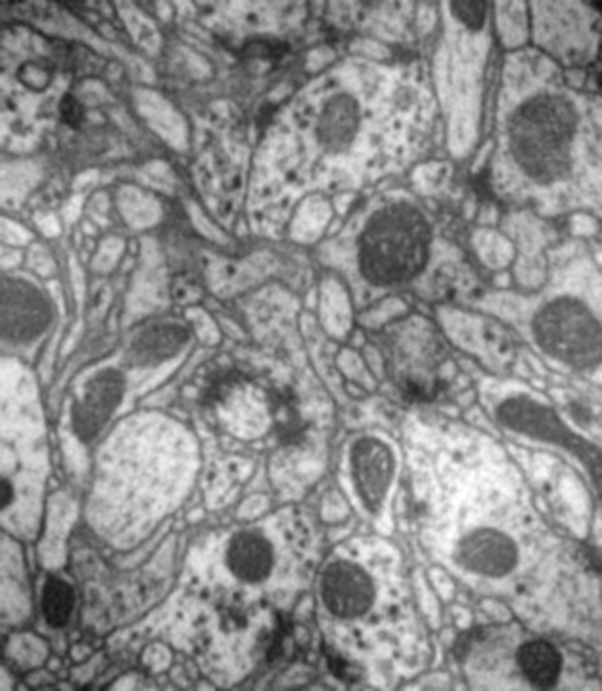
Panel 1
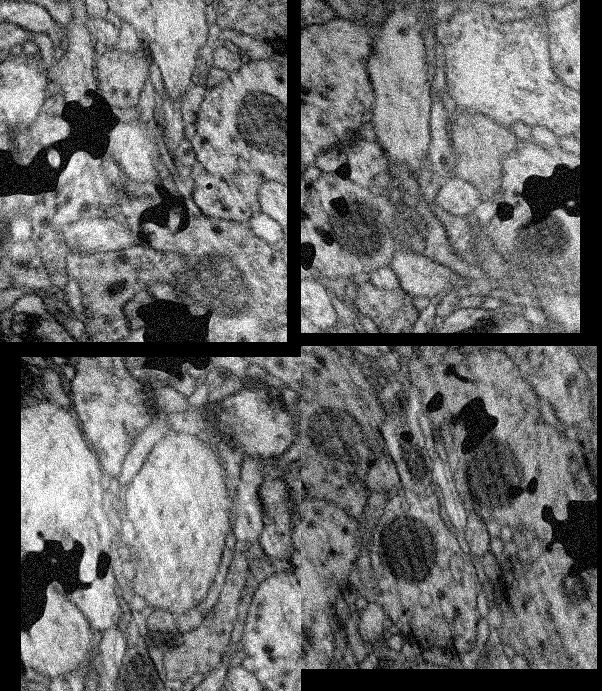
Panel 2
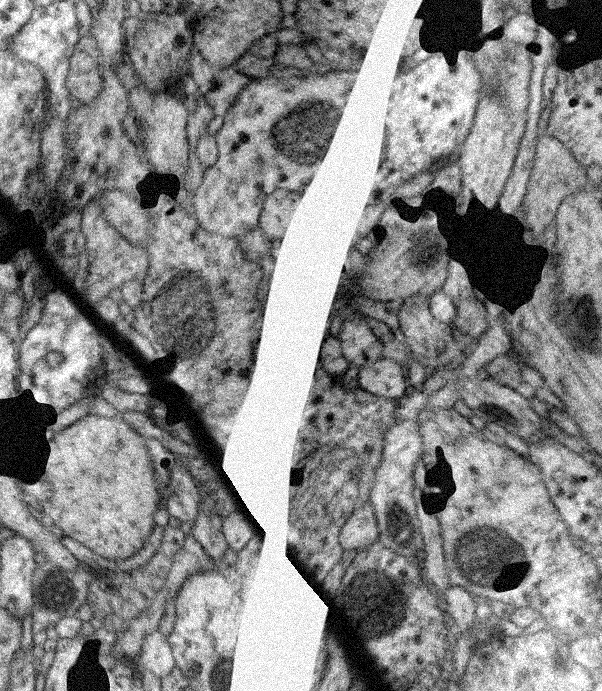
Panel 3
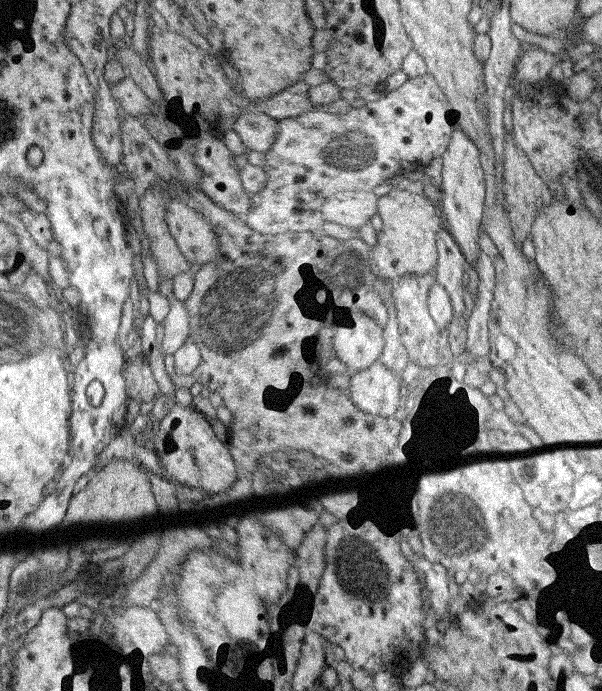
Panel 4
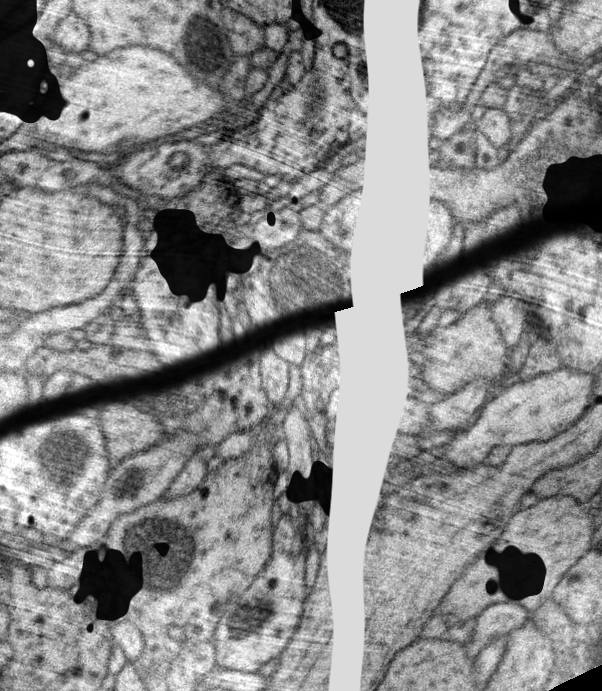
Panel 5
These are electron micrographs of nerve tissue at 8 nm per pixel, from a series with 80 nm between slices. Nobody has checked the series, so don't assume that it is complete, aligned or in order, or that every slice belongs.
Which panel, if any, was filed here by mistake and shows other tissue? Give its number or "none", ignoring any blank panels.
none

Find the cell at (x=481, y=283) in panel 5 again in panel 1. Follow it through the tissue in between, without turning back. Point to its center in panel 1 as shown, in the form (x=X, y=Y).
(x=309, y=221)

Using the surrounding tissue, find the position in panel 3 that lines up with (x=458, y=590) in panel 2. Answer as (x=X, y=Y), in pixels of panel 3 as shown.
(x=427, y=647)

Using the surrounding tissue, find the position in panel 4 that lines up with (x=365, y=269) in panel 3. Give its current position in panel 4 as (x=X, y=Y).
(x=367, y=246)

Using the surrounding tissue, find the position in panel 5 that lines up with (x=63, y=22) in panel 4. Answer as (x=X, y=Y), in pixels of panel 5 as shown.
(x=507, y=26)

